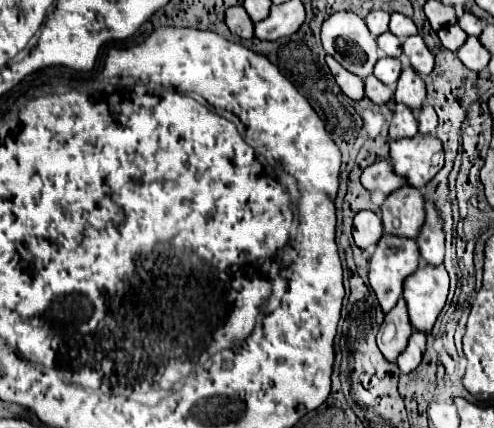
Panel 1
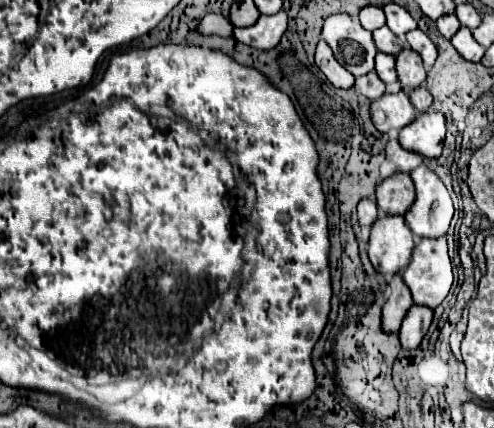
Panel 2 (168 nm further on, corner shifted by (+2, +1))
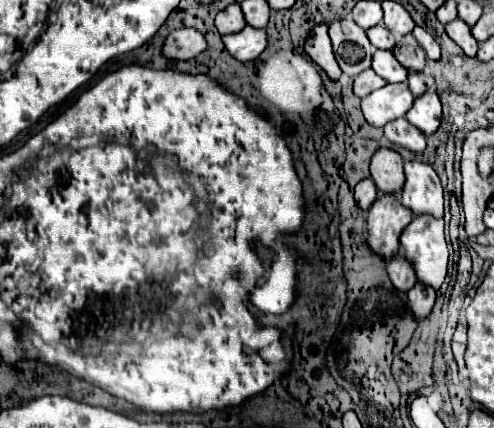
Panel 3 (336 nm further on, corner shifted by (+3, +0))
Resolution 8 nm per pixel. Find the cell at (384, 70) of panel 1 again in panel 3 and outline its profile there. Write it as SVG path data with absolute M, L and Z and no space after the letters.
M375 51L375 55L373 55L373 69L387 83L403 83L403 81L407 81L407 71L393 57L391 51Z

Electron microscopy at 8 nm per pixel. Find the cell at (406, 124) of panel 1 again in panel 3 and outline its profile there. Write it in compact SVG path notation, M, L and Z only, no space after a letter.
M389 83L365 97L361 101L361 109L369 125L383 127L389 121L405 117L405 113L413 107L413 101L415 99L409 93L407 83Z

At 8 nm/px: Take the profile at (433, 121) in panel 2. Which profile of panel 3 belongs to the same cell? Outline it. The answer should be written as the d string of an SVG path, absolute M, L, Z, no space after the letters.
M425 93L415 99L413 109L407 113L407 121L415 125L423 135L433 135L441 125L441 101L435 93Z

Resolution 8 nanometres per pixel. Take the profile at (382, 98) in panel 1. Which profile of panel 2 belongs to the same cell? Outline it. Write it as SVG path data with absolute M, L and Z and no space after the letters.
M368 72L366 76L356 78L354 88L356 88L360 94L364 94L366 98L370 98L370 100L376 100L378 96L382 96L382 94L386 92L386 84L378 78L376 72Z

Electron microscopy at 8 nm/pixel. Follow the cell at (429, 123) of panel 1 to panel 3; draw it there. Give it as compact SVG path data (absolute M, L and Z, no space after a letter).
M423 71L421 73L409 73L407 83L409 83L409 91L413 93L413 97L421 97L429 89L433 89L433 85L435 85L433 77L427 75L427 73L423 73Z

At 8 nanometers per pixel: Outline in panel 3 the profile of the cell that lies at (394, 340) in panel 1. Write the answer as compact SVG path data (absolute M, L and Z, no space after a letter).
M395 255L389 263L387 263L387 273L389 273L389 279L393 283L393 287L397 291L409 291L417 279L415 279L415 273L411 269L411 265L405 261L403 255Z

